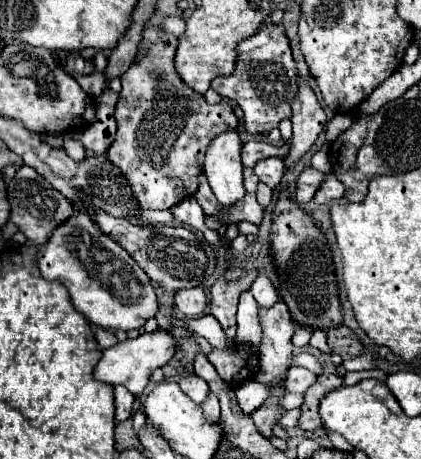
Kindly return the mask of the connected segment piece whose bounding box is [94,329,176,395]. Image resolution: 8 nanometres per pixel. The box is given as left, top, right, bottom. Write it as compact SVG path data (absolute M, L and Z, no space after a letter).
M154 331L154 333L142 333L136 339L126 339L122 343L116 343L114 347L108 347L102 351L102 357L98 365L94 367L94 377L102 383L108 385L122 385L126 387L132 395L140 395L152 375L154 369L164 367L172 355L174 355L174 345L176 341L170 337L168 331Z

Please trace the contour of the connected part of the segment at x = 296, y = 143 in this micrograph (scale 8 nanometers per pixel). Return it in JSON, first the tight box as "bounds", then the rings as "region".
{"bounds":[286,75,326,167],"region":[[[298,75],[298,93],[296,93],[296,99],[292,101],[290,119],[292,119],[294,135],[292,135],[290,153],[286,157],[288,167],[292,167],[312,147],[318,133],[326,125],[326,115],[324,115],[322,107],[318,105],[318,99],[316,99],[312,87],[308,85],[308,79],[300,77],[300,75]]]}

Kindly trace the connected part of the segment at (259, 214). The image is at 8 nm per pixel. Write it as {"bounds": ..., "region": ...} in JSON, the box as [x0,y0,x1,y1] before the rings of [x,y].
{"bounds":[216,169,264,225],"region":[[[244,169],[244,187],[246,187],[246,195],[230,205],[230,207],[220,207],[220,215],[216,215],[216,219],[232,225],[238,221],[250,221],[254,225],[262,223],[264,217],[264,207],[256,201],[256,185],[258,185],[258,177],[254,173],[254,169]]]}

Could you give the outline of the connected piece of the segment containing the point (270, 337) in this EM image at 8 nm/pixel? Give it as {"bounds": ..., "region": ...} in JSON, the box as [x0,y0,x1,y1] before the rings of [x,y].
{"bounds":[258,301,294,383],"region":[[[278,301],[272,307],[260,307],[258,317],[262,329],[262,341],[258,347],[258,381],[272,383],[286,377],[286,365],[290,365],[290,353],[294,351],[290,341],[294,333],[294,321],[284,301]]]}

